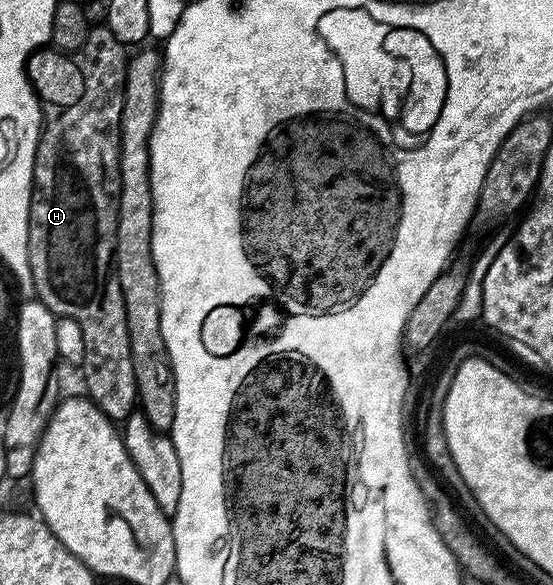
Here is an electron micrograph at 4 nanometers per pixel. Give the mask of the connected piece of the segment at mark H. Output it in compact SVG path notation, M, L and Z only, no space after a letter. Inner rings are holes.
M107 27L89 28L86 35L86 43L82 43L80 49L76 49L73 53L62 53L55 47L41 47L36 50L28 59L26 66L28 70L28 82L32 84L36 91L36 96L40 98L40 116L42 124L40 126L40 142L36 148L36 158L34 159L34 175L32 176L32 206L30 207L30 215L28 216L28 258L30 259L30 271L32 272L32 285L36 289L35 296L43 301L45 307L50 312L60 317L69 317L74 319L74 323L78 323L78 327L82 327L82 340L86 342L86 355L84 356L83 370L86 377L86 387L88 388L87 398L95 403L104 414L108 416L109 421L113 423L123 423L137 408L136 400L136 380L134 379L134 359L130 355L130 331L126 327L126 307L122 299L122 291L120 284L114 272L114 258L116 256L116 224L118 223L118 203L120 202L120 120L122 119L122 103L124 102L124 80L126 79L126 71L128 70L129 50L118 39L114 39L114 31L110 31Z

